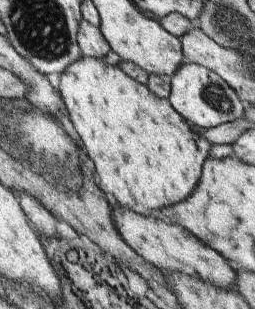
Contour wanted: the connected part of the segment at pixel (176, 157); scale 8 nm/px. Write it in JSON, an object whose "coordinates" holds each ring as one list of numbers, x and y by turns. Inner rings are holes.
{"coordinates":[[81,55,61,72,59,81,70,120,83,140,85,155,95,164,104,193,111,193,119,205,144,216,160,216,158,212,163,206,179,203,193,193,212,143,202,130,194,128,173,109,168,98,157,97,147,84,129,77,119,66,110,65,106,58]]}

